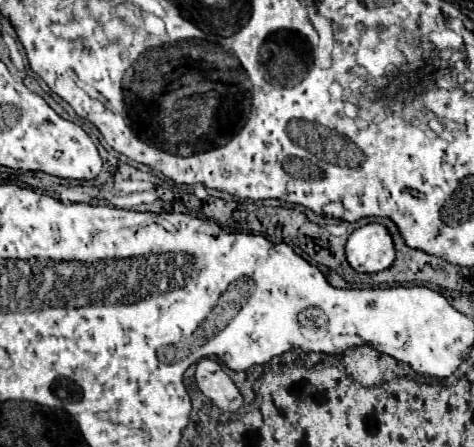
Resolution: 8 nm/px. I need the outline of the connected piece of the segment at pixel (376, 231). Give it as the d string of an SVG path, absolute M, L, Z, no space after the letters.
M366 224L356 228L346 242L346 260L356 272L380 272L396 260L394 240L386 226Z

